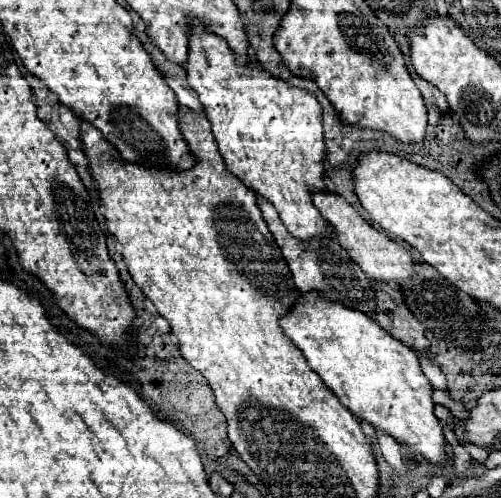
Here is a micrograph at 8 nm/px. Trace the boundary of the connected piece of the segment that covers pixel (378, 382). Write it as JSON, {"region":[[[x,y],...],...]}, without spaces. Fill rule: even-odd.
{"region":[[[309,293],[297,301],[295,311],[281,319],[281,327],[285,335],[303,351],[311,369],[323,379],[323,383],[337,395],[337,399],[357,417],[371,423],[385,435],[391,435],[401,445],[419,453],[429,465],[443,469],[447,465],[445,455],[445,433],[443,423],[435,415],[435,401],[431,399],[433,387],[425,373],[421,371],[419,357],[405,347],[401,341],[393,339],[387,331],[383,331],[373,319],[353,311],[349,307],[341,307],[341,303],[333,303],[325,299],[325,295]]]}

